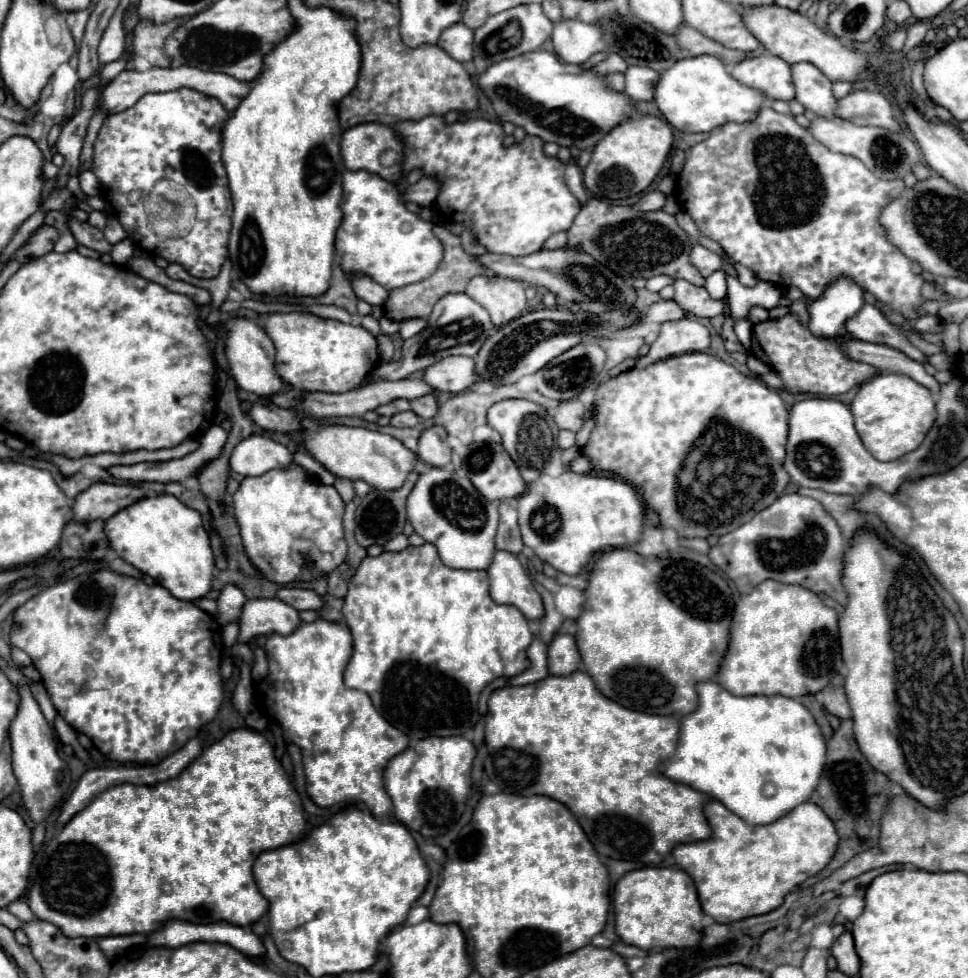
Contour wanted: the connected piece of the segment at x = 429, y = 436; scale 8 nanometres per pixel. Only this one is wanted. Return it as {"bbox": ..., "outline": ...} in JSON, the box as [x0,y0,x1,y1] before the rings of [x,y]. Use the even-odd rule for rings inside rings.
{"bbox":[418,427,452,467],"outline":[[[430,427],[420,435],[418,457],[432,467],[446,467],[450,463],[452,449],[446,443],[446,431],[442,427]]]}

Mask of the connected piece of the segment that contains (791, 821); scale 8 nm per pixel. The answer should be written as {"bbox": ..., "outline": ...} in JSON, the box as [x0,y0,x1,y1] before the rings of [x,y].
{"bbox":[672,801,840,923],"outline":[[[710,801],[704,813],[710,821],[712,837],[690,845],[676,845],[672,855],[676,859],[676,865],[694,879],[704,913],[714,917],[718,923],[734,923],[746,917],[764,915],[778,909],[784,903],[784,897],[794,887],[804,883],[808,877],[814,877],[830,863],[840,841],[830,817],[816,803],[810,801],[798,805],[792,813],[778,819],[776,823],[760,825],[760,827],[748,825],[746,821],[736,817],[736,813],[728,811],[720,801]]]}

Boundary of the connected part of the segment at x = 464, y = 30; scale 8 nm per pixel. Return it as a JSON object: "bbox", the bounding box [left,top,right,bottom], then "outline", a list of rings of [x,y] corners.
{"bbox":[438,23,474,63],"outline":[[[454,23],[438,39],[438,47],[460,63],[472,61],[472,43],[474,43],[474,31],[468,29],[464,23]]]}

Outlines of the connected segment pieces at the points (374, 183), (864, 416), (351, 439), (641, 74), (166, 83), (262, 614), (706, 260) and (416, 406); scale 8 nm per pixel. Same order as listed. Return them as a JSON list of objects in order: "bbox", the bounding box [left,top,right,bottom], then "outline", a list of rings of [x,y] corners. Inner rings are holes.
[{"bbox":[336,171,444,291],"outline":[[[344,171],[342,189],[344,219],[336,233],[336,251],[346,275],[368,275],[392,291],[424,281],[438,269],[444,251],[432,233],[432,223],[404,207],[396,185],[368,171]]]},{"bbox":[850,373,936,461],"outline":[[[880,373],[862,383],[850,403],[850,411],[864,447],[878,461],[894,461],[904,453],[914,451],[936,421],[934,395],[924,385],[900,373]]]},{"bbox":[300,425,416,489],"outline":[[[328,425],[320,427],[318,431],[304,431],[300,433],[302,443],[306,445],[308,453],[320,461],[332,475],[358,481],[364,479],[374,489],[400,489],[404,485],[408,473],[416,467],[416,453],[412,453],[404,443],[398,439],[384,435],[380,431],[372,431],[366,427],[346,427],[346,425]]]},{"bbox":[626,67,660,101],"outline":[[[628,67],[626,71],[626,93],[634,101],[652,101],[654,99],[654,85],[660,73],[654,69],[644,67]]]},{"bbox":[98,67,250,113],"outline":[[[152,67],[144,73],[140,71],[122,71],[114,81],[110,81],[110,85],[100,91],[100,97],[98,101],[102,103],[104,111],[106,113],[120,113],[128,107],[132,107],[142,95],[146,93],[156,93],[156,91],[174,91],[174,89],[182,89],[182,87],[188,87],[188,89],[196,89],[204,95],[210,95],[210,97],[216,97],[230,113],[232,109],[236,109],[236,105],[240,103],[240,97],[246,97],[250,93],[250,85],[244,83],[244,81],[236,81],[234,77],[228,77],[226,73],[214,73],[214,71],[202,71],[202,69],[196,69],[196,67]]]},{"bbox":[240,599,300,643],"outline":[[[250,599],[246,601],[240,617],[240,643],[258,635],[290,635],[300,625],[298,611],[280,599]]]},{"bbox":[690,245,724,277],"outline":[[[694,245],[694,247],[692,247],[690,261],[698,267],[698,271],[700,271],[704,277],[712,275],[714,271],[720,271],[722,265],[724,265],[724,261],[722,261],[720,255],[712,253],[710,249],[706,249],[706,247],[702,247],[702,245]]]},{"bbox":[410,395,438,419],"outline":[[[434,395],[418,397],[418,399],[410,401],[410,405],[412,405],[412,411],[416,415],[420,415],[422,419],[432,419],[436,415],[436,409],[438,409],[438,403],[436,403],[436,397]]]}]

